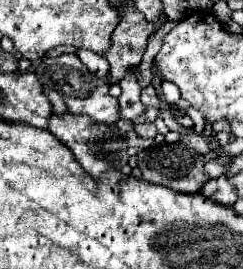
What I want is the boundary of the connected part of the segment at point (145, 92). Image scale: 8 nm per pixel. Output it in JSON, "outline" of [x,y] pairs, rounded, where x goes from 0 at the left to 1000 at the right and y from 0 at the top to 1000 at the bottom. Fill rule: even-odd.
{"outline":[[[613,316],[605,323],[613,327],[584,327],[580,335],[580,353],[576,353],[580,379],[601,394],[626,394],[646,405],[658,405],[663,387],[650,375],[638,331],[617,327],[630,323],[626,316]]]}

